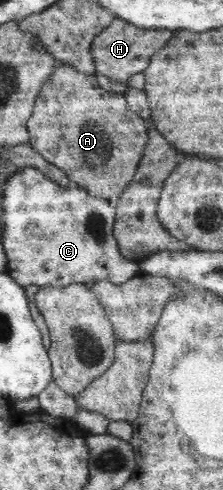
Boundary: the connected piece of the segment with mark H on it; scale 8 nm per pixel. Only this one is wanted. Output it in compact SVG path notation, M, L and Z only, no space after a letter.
M115 17L91 43L91 56L95 62L96 72L110 80L128 84L133 75L148 68L153 54L163 49L171 37L172 31L169 29L143 29Z

